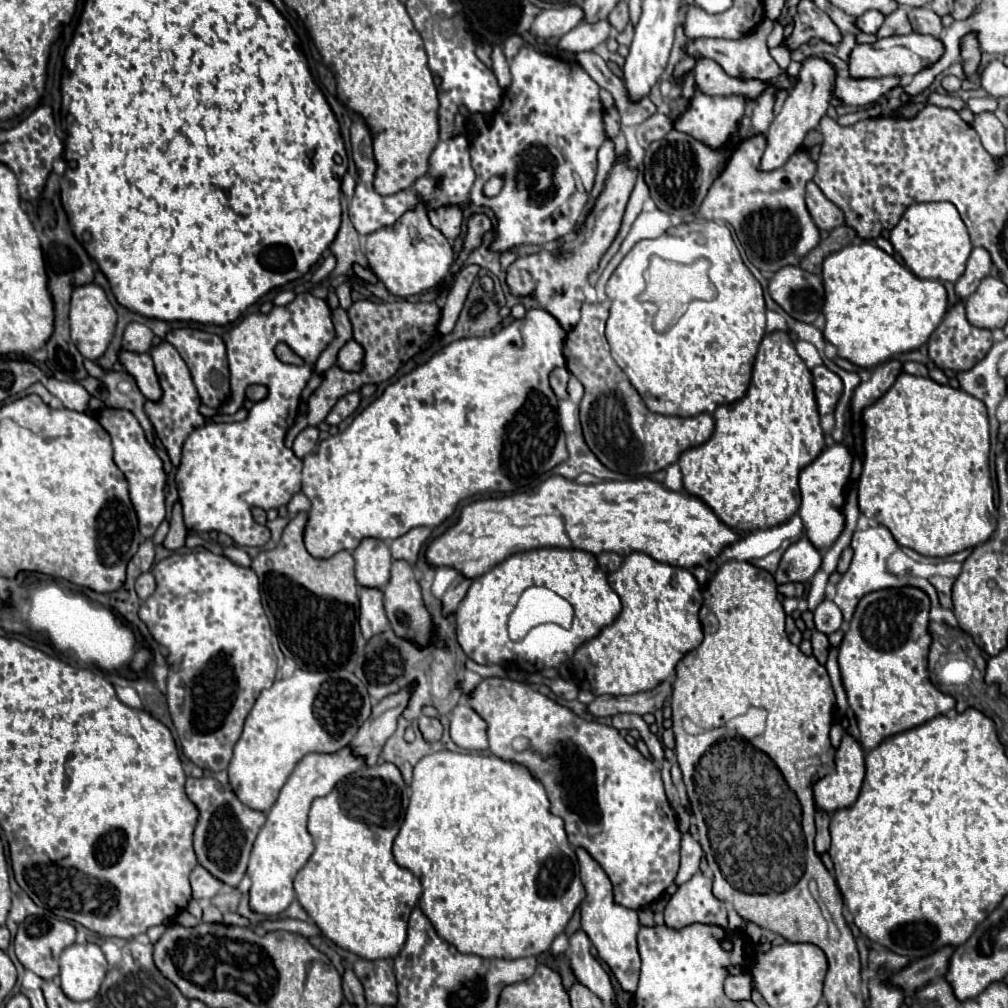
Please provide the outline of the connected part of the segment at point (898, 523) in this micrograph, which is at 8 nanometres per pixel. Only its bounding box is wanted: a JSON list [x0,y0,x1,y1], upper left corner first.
[859,374,997,556]

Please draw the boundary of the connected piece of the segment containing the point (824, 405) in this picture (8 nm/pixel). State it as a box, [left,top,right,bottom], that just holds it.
[811,366,843,414]

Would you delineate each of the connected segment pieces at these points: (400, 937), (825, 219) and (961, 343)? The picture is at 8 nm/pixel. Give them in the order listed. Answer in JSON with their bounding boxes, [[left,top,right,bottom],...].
[[295,764,421,960],[807,182,845,230],[929,304,993,370]]

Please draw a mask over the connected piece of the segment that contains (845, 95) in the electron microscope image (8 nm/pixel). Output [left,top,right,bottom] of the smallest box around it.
[833,76,901,106]

